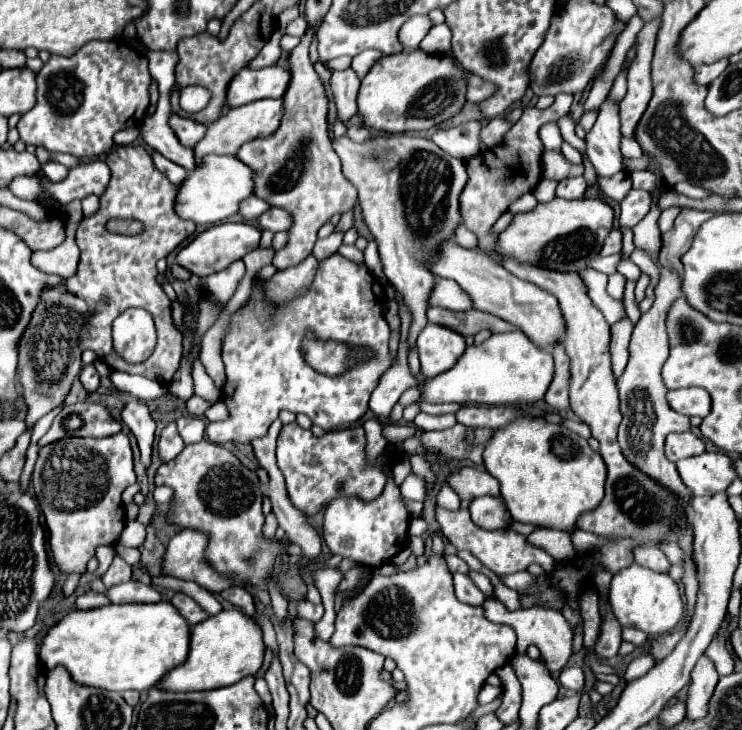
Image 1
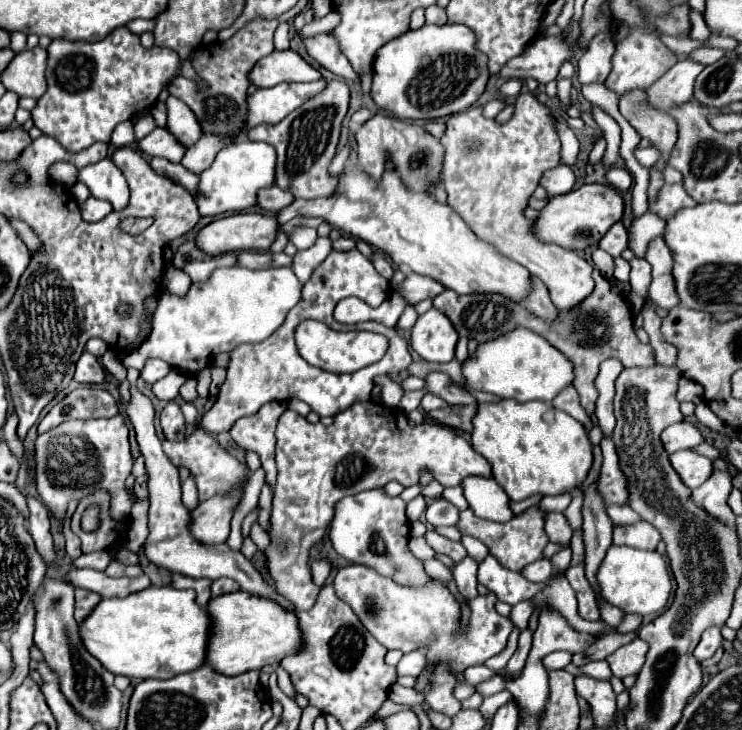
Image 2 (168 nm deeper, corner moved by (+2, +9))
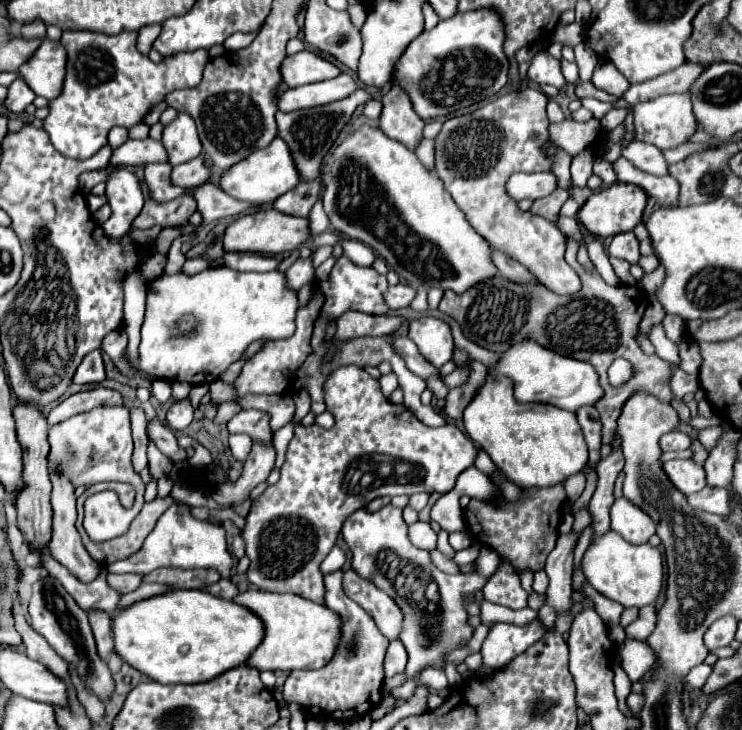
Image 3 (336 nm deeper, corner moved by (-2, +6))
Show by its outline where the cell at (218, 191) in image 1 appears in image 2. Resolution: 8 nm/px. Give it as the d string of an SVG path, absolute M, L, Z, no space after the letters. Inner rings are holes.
M259 141L231 143L217 153L213 165L199 177L199 191L203 197L197 199L197 207L201 216L217 216L227 211L243 211L255 207L257 191L275 183L275 147Z

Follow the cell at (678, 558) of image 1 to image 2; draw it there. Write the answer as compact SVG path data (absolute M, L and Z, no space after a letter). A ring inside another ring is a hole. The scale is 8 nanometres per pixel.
M609 505L607 513L613 519L613 523L617 523L617 525L639 521L639 515L629 505Z

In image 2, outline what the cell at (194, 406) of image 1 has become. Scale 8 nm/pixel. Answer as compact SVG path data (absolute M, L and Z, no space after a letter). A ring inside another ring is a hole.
M187 377L187 381L181 385L179 389L179 395L185 399L185 401L195 401L197 399L197 389L195 389L197 381L195 377Z

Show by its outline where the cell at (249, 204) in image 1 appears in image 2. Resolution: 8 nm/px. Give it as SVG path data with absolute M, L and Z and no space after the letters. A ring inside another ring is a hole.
M269 187L269 189L261 189L259 191L259 207L267 213L277 213L279 209L287 207L287 203L293 203L295 197L289 191L283 191L279 187Z

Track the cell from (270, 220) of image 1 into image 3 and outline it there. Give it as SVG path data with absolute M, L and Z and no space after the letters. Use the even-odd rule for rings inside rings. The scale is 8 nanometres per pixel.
M361 126L357 132L349 134L325 164L323 178L327 184L325 214L329 216L333 230L371 246L407 284L463 294L475 284L499 276L499 270L493 264L493 248L471 228L451 194L443 190L439 178L429 172L411 150L387 138L375 126Z

